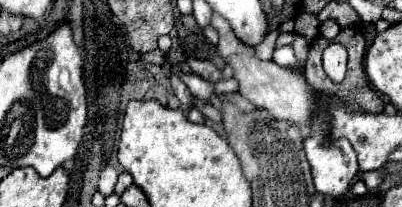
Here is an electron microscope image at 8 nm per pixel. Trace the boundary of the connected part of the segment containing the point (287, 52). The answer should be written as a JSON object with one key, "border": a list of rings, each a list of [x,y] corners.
{"border":[[[284,45],[284,47],[274,47],[274,53],[272,53],[272,61],[282,65],[282,67],[288,67],[292,71],[298,71],[298,73],[304,73],[304,63],[298,61],[294,49],[290,45]]]}

